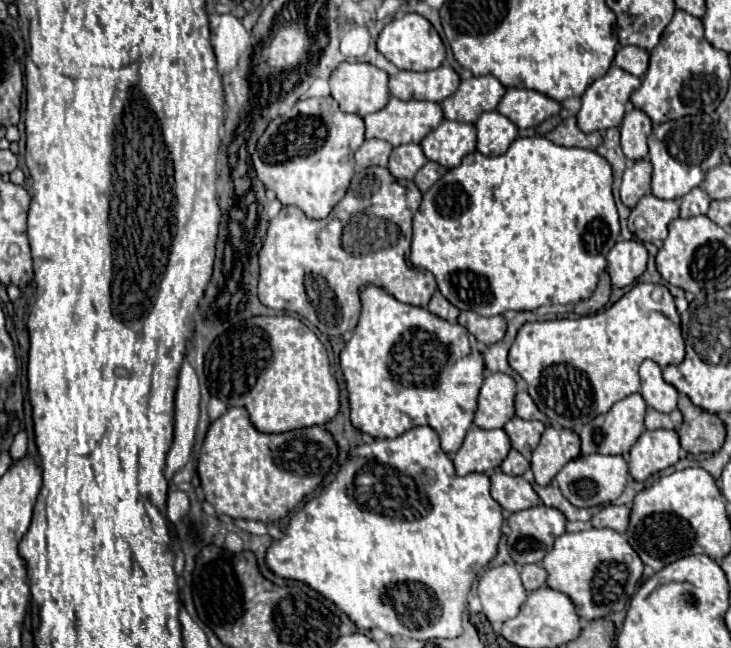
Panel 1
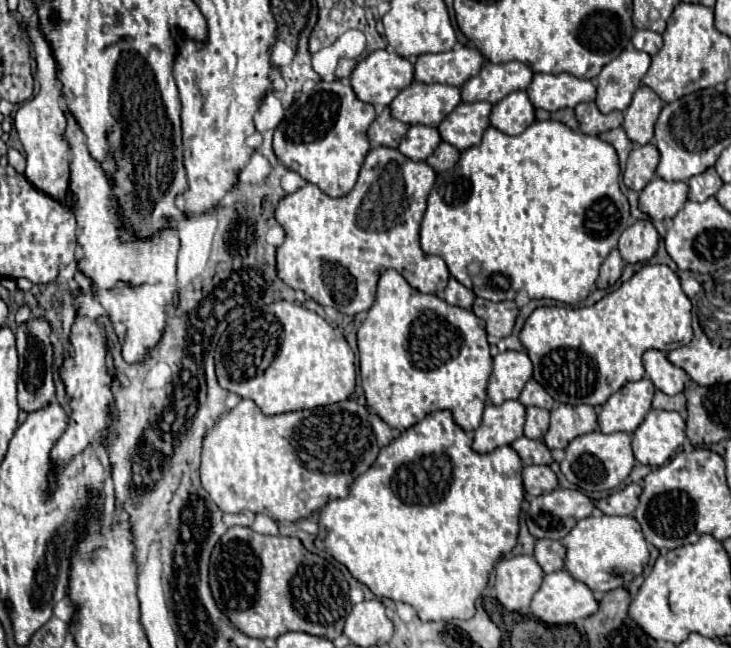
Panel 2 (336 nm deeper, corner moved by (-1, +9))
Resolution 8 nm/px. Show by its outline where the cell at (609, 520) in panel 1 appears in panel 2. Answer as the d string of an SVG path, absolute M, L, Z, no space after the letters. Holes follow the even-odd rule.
M630 483L624 489L618 489L608 497L600 499L596 507L602 509L602 513L606 515L632 515L638 507L640 493L642 493L642 487L638 483Z

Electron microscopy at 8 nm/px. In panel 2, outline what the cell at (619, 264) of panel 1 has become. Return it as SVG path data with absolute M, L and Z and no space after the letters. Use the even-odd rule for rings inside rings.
M638 221L630 225L618 243L618 251L626 263L648 261L658 249L658 231L652 221Z

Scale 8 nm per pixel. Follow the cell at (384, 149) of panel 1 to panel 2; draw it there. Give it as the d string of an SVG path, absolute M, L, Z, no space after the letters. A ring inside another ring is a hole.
M384 107L384 111L374 119L374 123L368 129L368 137L370 141L374 141L376 145L386 145L386 147L398 147L400 139L406 135L408 125L394 119L390 115L390 109Z

